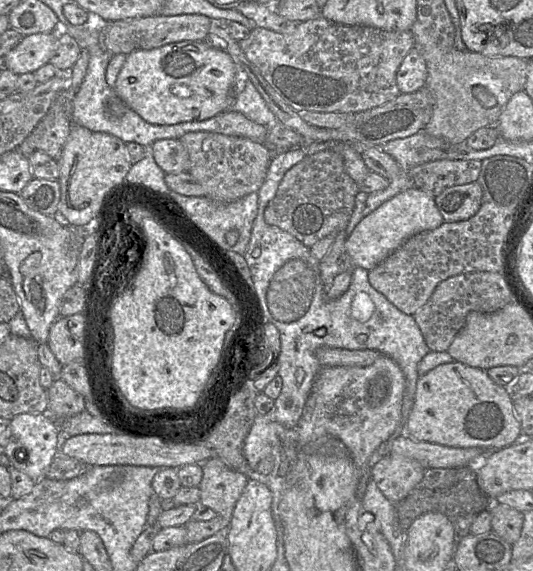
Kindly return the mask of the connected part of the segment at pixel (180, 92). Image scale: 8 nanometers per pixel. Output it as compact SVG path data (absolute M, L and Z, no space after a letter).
M204 40L180 41L128 54L113 89L130 109L148 123L173 125L210 119L229 110L238 96L239 75L237 66L225 52L209 46Z

